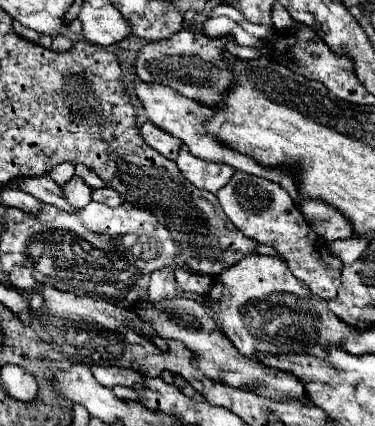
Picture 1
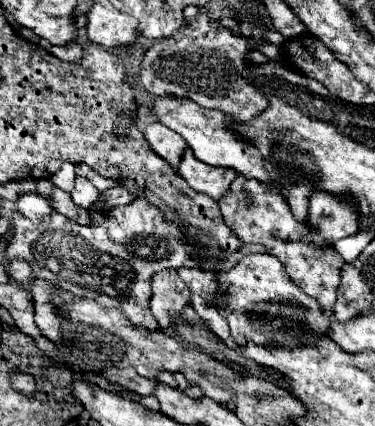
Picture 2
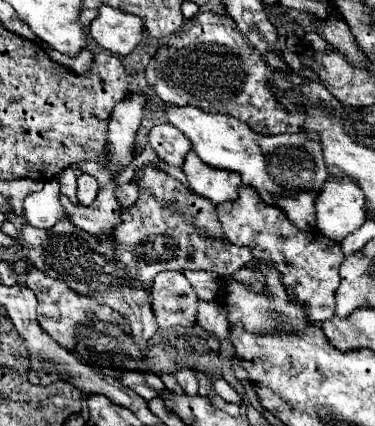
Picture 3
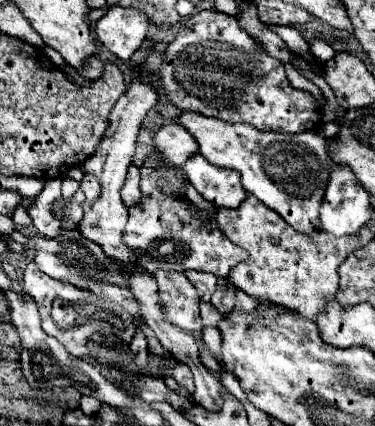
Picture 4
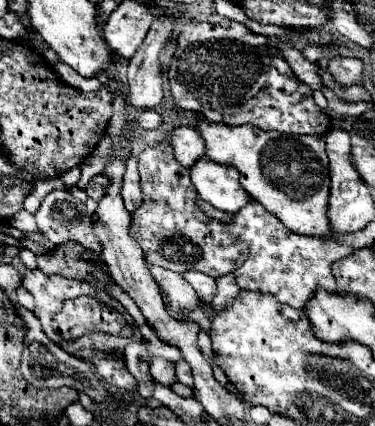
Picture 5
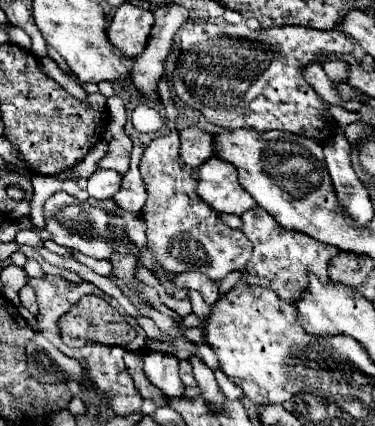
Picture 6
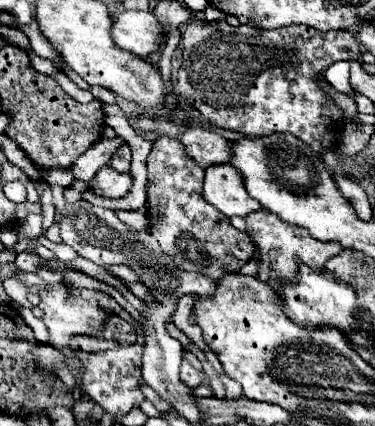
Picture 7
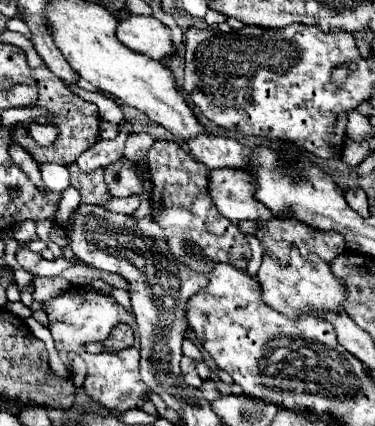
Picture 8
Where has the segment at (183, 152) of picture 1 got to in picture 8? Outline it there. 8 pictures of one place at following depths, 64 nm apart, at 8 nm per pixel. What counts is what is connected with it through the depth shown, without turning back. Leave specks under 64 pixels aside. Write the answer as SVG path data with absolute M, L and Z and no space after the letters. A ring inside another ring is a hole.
M218 168L208 174L208 194L222 216L228 220L256 220L274 216L252 196L248 172L238 168Z

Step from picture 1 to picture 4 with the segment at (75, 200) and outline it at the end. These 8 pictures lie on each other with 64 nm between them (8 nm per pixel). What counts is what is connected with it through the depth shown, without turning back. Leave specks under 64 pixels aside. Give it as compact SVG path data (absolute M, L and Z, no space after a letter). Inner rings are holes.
M84 174L82 182L80 182L80 190L84 192L86 202L94 202L98 198L98 194L100 194L100 182L96 180L96 176Z

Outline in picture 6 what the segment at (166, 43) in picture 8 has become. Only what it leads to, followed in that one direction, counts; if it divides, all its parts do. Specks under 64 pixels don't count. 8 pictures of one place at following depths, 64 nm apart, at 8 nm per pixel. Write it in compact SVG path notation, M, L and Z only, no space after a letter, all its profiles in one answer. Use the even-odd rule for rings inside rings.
M126 2L114 12L106 34L112 46L116 46L124 56L134 58L144 50L152 24L154 24L152 10Z

